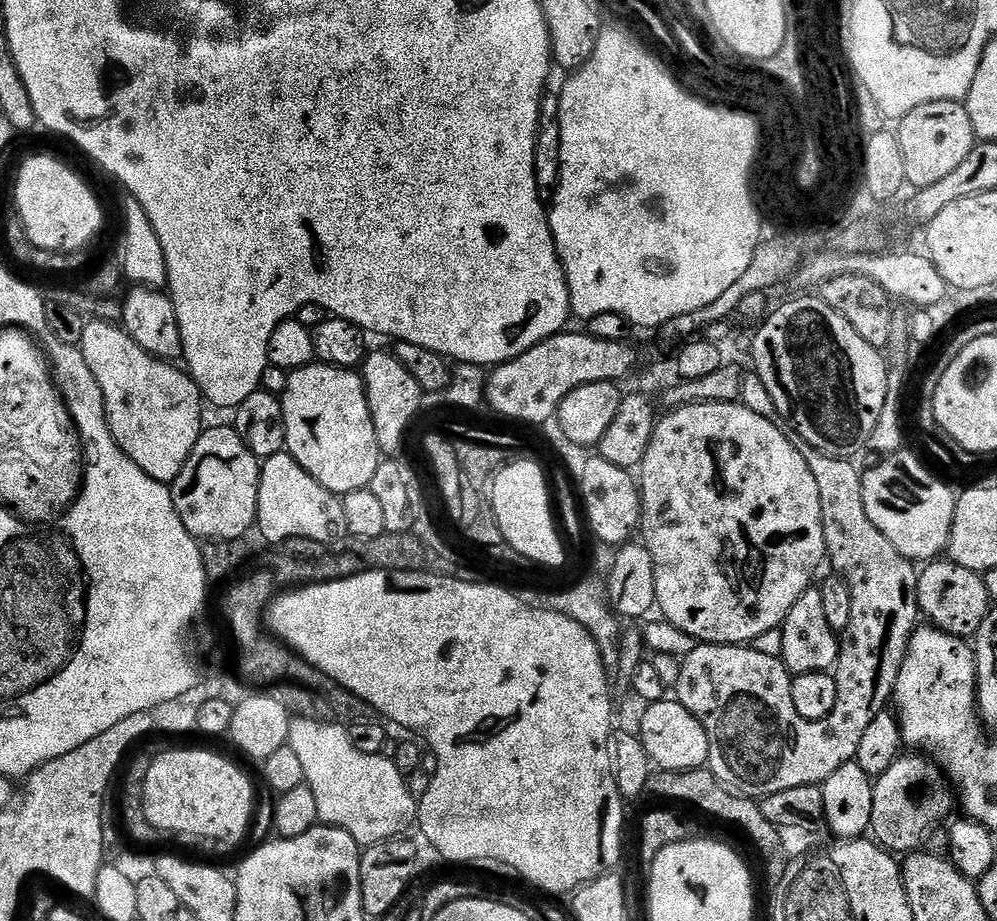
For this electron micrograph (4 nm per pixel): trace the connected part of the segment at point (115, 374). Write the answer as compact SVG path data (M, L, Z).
M89 319L82 330L82 342L78 347L86 358L86 366L90 366L90 374L94 374L102 390L106 422L120 449L131 460L138 462L138 466L150 474L150 478L171 486L178 474L182 474L182 466L186 466L186 458L190 458L206 424L200 387L193 382L187 371L180 369L179 372L175 363L156 359L139 348L123 327L108 324L105 320Z

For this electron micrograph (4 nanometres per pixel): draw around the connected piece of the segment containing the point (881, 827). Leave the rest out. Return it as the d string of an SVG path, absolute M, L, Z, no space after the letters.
M924 754L908 755L912 756L897 756L886 774L875 777L872 789L874 810L870 832L875 843L893 854L917 851L934 829L943 825L953 815L951 812L952 804L954 808L954 792L939 764Z

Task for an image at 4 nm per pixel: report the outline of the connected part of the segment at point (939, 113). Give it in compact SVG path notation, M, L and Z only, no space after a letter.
M939 100L938 102L926 102L926 106L918 106L910 110L910 114L899 117L900 129L895 129L898 138L898 146L902 146L902 166L906 170L906 181L913 184L913 189L919 190L926 186L934 186L934 182L946 178L960 165L963 160L974 150L978 142L974 122L970 122L967 103L959 100Z

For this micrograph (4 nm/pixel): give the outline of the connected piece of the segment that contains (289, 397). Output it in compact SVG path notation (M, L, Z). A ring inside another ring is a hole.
M313 362L296 372L288 373L288 385L282 397L286 418L286 451L304 467L326 490L341 497L347 492L371 485L374 470L378 470L382 453L374 434L374 422L364 389L364 377L350 368L335 368Z

